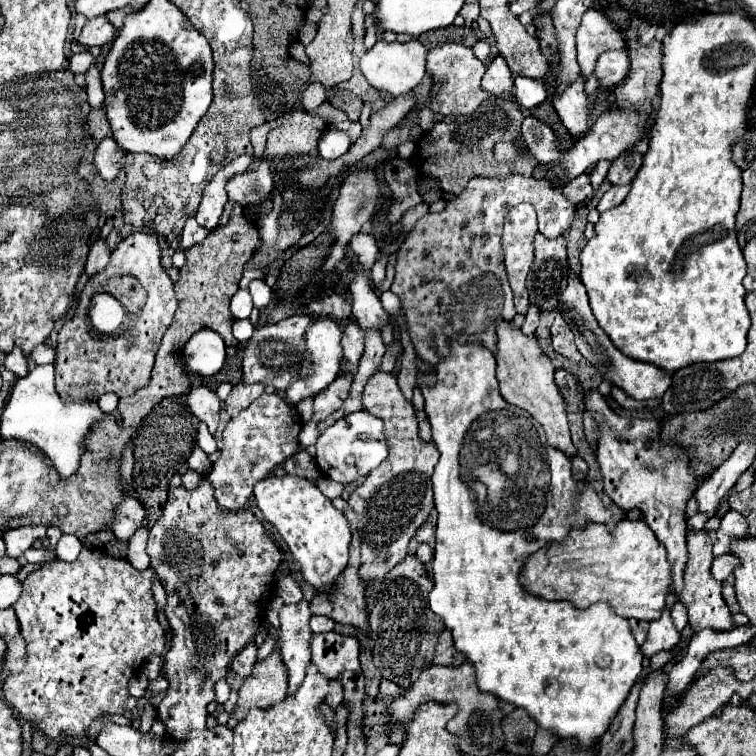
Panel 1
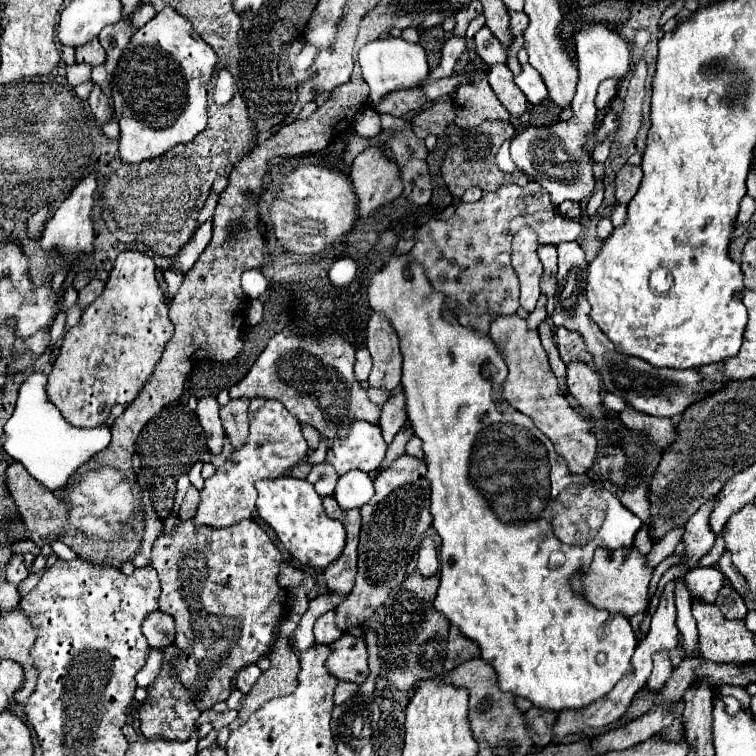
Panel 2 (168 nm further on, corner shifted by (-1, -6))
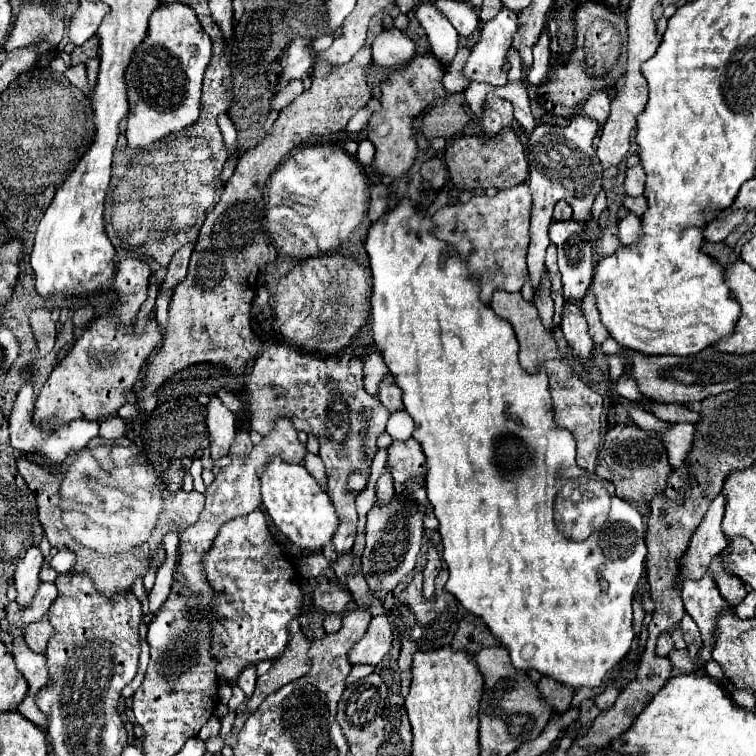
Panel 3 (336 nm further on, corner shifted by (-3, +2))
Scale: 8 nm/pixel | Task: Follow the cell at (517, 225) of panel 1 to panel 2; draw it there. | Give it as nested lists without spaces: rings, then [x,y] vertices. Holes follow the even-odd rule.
[[[521,228],[513,238],[513,268],[521,282],[521,306],[533,312],[539,300],[541,262],[537,258],[537,236],[531,228]]]

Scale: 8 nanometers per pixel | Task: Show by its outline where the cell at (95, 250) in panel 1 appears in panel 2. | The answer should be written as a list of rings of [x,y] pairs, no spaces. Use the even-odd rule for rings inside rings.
[[[93,280],[89,282],[81,292],[79,292],[79,298],[77,298],[77,304],[81,310],[85,310],[87,306],[91,306],[95,302],[95,298],[103,292],[103,282],[101,280]]]

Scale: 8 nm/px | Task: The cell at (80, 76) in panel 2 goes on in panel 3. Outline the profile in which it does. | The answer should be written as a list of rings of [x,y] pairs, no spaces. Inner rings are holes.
[[[77,64],[77,66],[71,66],[67,72],[65,72],[65,78],[73,84],[73,86],[77,86],[77,88],[81,88],[83,92],[87,92],[89,90],[89,84],[87,84],[87,76],[85,76],[85,64]]]

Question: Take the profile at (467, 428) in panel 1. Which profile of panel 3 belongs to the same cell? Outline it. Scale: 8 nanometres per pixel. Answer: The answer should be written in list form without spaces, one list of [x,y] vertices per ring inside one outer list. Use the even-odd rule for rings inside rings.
[[[403,200],[399,206],[395,206],[389,214],[379,218],[369,234],[367,234],[367,254],[371,262],[371,272],[373,272],[373,292],[371,292],[371,318],[373,318],[373,336],[377,342],[379,352],[383,354],[383,360],[391,374],[395,374],[399,388],[403,390],[403,404],[405,410],[411,414],[415,420],[415,430],[413,438],[423,446],[423,452],[427,456],[427,478],[425,478],[425,488],[429,502],[433,506],[433,514],[439,520],[439,532],[443,538],[443,560],[447,562],[449,568],[449,580],[445,584],[445,590],[451,592],[461,606],[479,616],[491,634],[499,638],[499,642],[509,650],[511,662],[517,670],[537,670],[541,676],[553,678],[555,682],[579,690],[579,688],[597,688],[605,680],[605,676],[619,664],[627,652],[631,650],[635,632],[631,626],[633,612],[631,612],[631,602],[635,588],[639,584],[639,578],[645,570],[645,524],[635,506],[629,502],[621,500],[615,494],[615,488],[611,482],[599,478],[595,472],[585,472],[575,464],[575,440],[573,436],[555,426],[553,422],[553,410],[551,410],[551,396],[547,390],[547,374],[539,370],[539,374],[527,374],[521,370],[517,362],[517,338],[511,328],[511,324],[503,318],[499,318],[491,308],[487,308],[479,300],[477,292],[477,274],[469,274],[457,252],[449,248],[449,244],[437,240],[431,234],[433,222],[431,218],[425,218],[423,214],[415,212],[413,204]],[[573,478],[573,524],[575,522],[591,522],[591,532],[585,534],[581,540],[573,536],[573,540],[565,538],[557,528],[553,520],[553,502],[557,492],[563,488],[563,484]],[[601,580],[609,582],[607,594],[601,592]]]

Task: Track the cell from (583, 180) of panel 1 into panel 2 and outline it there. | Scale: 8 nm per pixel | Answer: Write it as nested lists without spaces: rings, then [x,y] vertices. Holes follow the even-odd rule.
[[[563,202],[557,206],[557,210],[559,210],[559,214],[563,214],[567,218],[579,218],[581,216],[581,208],[575,202]]]

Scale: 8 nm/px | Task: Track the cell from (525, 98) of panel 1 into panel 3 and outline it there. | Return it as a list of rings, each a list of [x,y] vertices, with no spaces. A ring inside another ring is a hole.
[[[543,30],[543,34],[539,36],[539,42],[533,46],[533,62],[531,66],[525,68],[527,72],[527,82],[533,86],[539,86],[545,82],[547,74],[549,74],[549,36]]]

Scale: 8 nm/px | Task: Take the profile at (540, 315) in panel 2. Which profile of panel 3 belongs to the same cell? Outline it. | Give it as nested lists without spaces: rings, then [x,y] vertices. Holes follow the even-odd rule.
[[[583,106],[577,108],[577,114],[571,118],[569,126],[559,128],[551,124],[539,124],[527,140],[527,160],[529,160],[529,184],[533,192],[533,220],[531,220],[531,244],[527,250],[527,270],[531,286],[537,290],[547,272],[545,268],[545,250],[549,246],[547,228],[551,224],[553,206],[559,200],[569,202],[573,208],[573,220],[583,222],[589,214],[595,196],[601,190],[603,168],[593,150],[593,138],[597,136],[597,120],[581,114]]]

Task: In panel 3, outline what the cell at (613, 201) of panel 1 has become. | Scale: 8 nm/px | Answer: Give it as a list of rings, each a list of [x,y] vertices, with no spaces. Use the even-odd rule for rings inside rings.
[[[629,212],[623,220],[619,220],[617,228],[619,228],[621,244],[633,244],[633,240],[641,236],[641,222],[639,222],[639,216],[635,216],[633,212]]]

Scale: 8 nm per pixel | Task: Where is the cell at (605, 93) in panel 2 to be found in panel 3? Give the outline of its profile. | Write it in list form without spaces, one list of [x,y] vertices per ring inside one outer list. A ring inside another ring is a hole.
[[[597,90],[593,96],[587,98],[587,102],[583,104],[583,110],[589,118],[595,118],[599,122],[599,126],[605,124],[607,116],[609,116],[609,96],[605,90]]]

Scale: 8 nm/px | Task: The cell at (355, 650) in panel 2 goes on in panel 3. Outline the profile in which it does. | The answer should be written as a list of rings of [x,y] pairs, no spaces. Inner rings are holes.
[[[375,616],[365,632],[365,636],[349,650],[349,662],[351,664],[369,664],[377,666],[383,656],[391,650],[391,626],[387,622],[387,616]]]

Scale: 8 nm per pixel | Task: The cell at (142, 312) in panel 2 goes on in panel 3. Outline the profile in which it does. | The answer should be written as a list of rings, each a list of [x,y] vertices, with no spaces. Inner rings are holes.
[[[123,258],[119,260],[115,272],[115,294],[117,306],[111,308],[105,316],[91,320],[91,324],[83,330],[81,338],[73,344],[69,354],[55,366],[51,376],[47,378],[39,398],[35,402],[35,420],[51,422],[51,424],[67,424],[71,420],[101,420],[105,416],[115,414],[125,404],[125,394],[133,390],[139,380],[141,366],[161,344],[161,326],[155,316],[149,316],[141,334],[135,332],[137,316],[141,306],[147,300],[149,292],[151,268],[145,260],[139,258]]]

